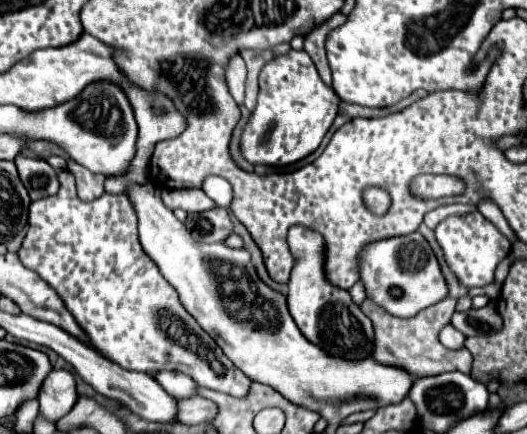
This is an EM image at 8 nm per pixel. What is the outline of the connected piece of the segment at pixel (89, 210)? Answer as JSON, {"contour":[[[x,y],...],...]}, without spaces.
{"contour":[[[66,169],[58,173],[60,191],[50,195],[50,199],[38,199],[30,203],[30,227],[18,249],[18,257],[24,267],[36,271],[64,301],[66,309],[72,313],[76,323],[88,335],[92,347],[106,355],[106,359],[126,367],[130,371],[158,373],[158,371],[178,371],[190,375],[200,387],[228,393],[232,397],[246,397],[250,393],[250,379],[222,353],[206,331],[178,301],[174,287],[160,275],[158,265],[146,255],[138,241],[134,205],[126,191],[112,195],[104,193],[92,203],[78,199],[74,175]]]}

